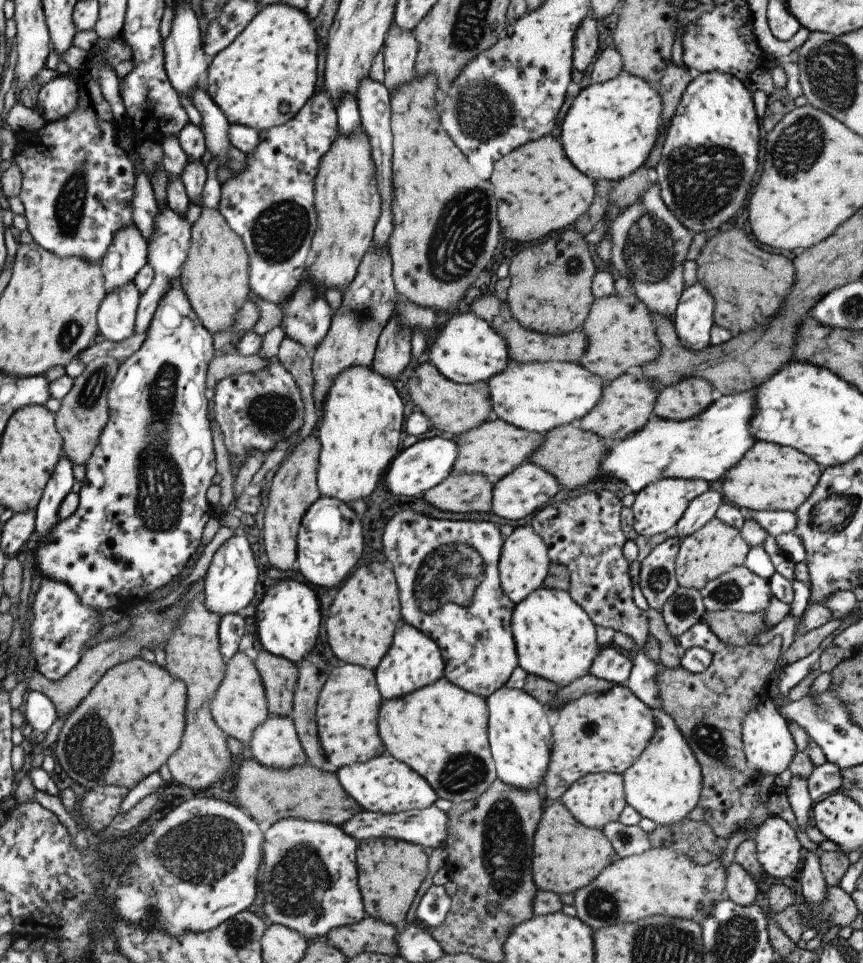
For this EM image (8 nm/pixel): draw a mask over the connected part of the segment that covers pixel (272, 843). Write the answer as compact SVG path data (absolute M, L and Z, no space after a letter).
M288 817L271 824L263 834L261 864L256 877L256 886L263 894L264 924L283 926L309 941L325 938L331 929L357 924L366 917L356 884L357 844L340 827L327 823Z

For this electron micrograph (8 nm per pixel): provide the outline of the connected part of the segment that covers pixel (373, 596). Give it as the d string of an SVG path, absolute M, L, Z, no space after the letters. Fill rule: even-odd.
M371 562L359 566L343 580L331 606L327 608L327 643L341 662L374 670L387 653L395 630L403 623L393 572L381 562Z

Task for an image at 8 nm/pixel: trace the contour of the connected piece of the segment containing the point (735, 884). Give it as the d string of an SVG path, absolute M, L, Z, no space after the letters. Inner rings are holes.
M732 861L727 866L726 871L727 875L724 884L725 898L735 905L752 905L759 891L751 874L745 872L735 861Z

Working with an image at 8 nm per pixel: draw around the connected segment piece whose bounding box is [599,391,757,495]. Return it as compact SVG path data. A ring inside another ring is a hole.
M752 391L726 395L713 401L699 416L681 422L663 420L651 416L639 432L612 442L609 452L603 454L599 470L625 483L626 491L635 495L641 488L665 478L705 480L717 486L724 474L738 464L747 450L757 440L751 436L751 416L755 412L755 396Z

